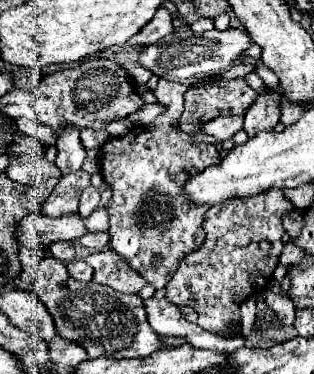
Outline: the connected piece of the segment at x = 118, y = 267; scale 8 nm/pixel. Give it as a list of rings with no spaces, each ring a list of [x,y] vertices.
[[[113,250],[95,252],[85,258],[85,262],[95,270],[93,280],[123,294],[139,294],[139,290],[147,284],[135,270],[131,270],[121,256]]]

